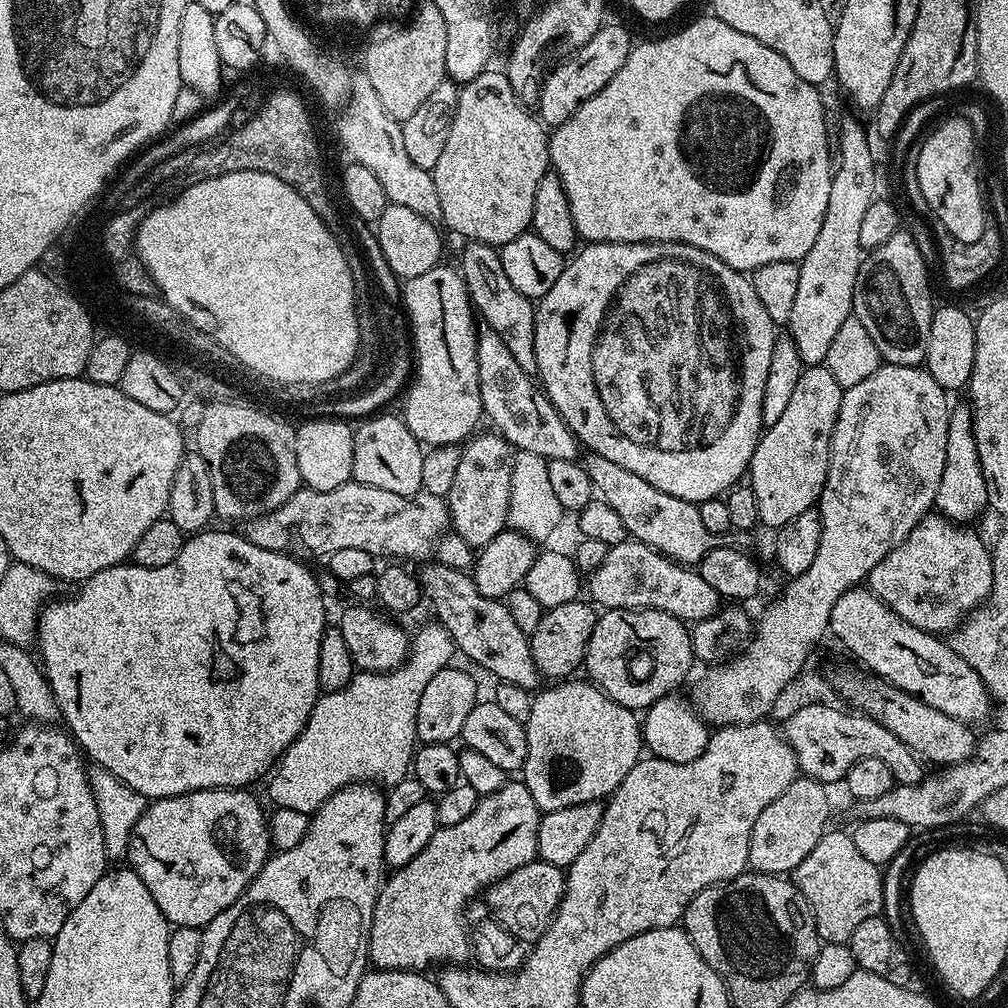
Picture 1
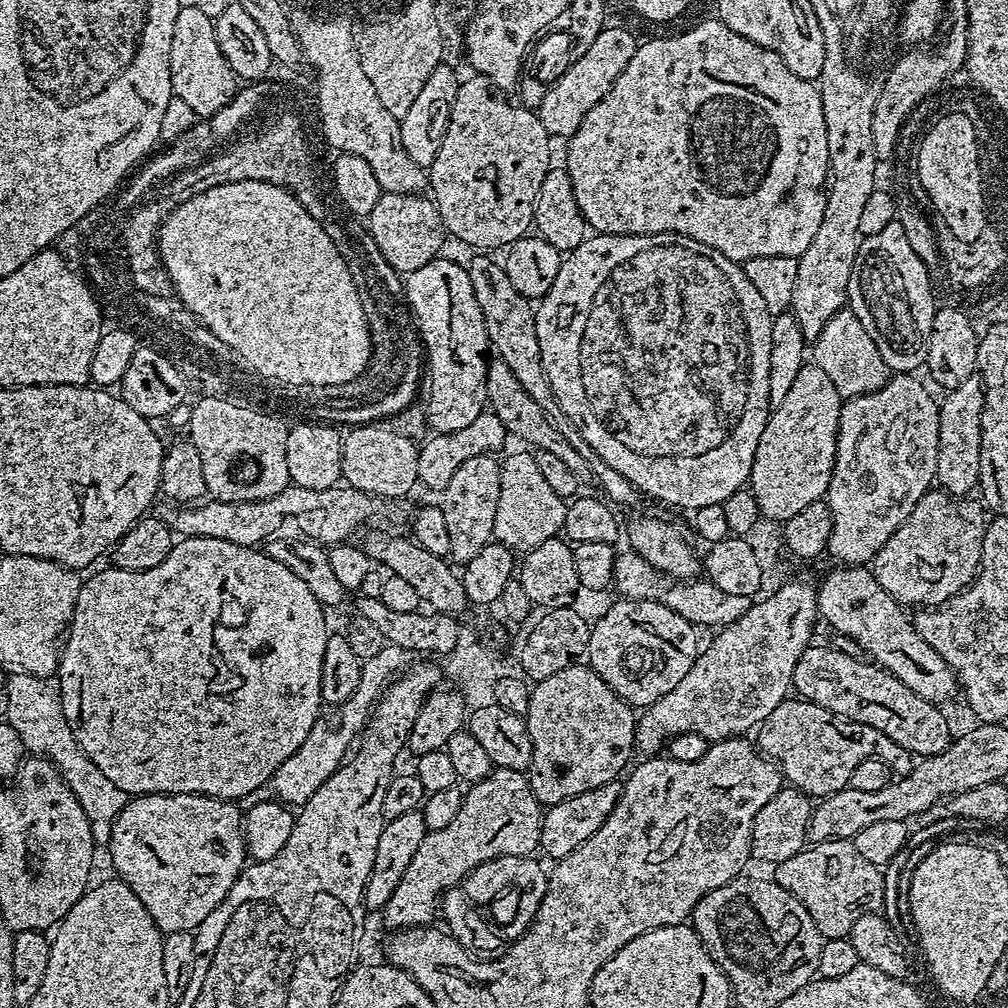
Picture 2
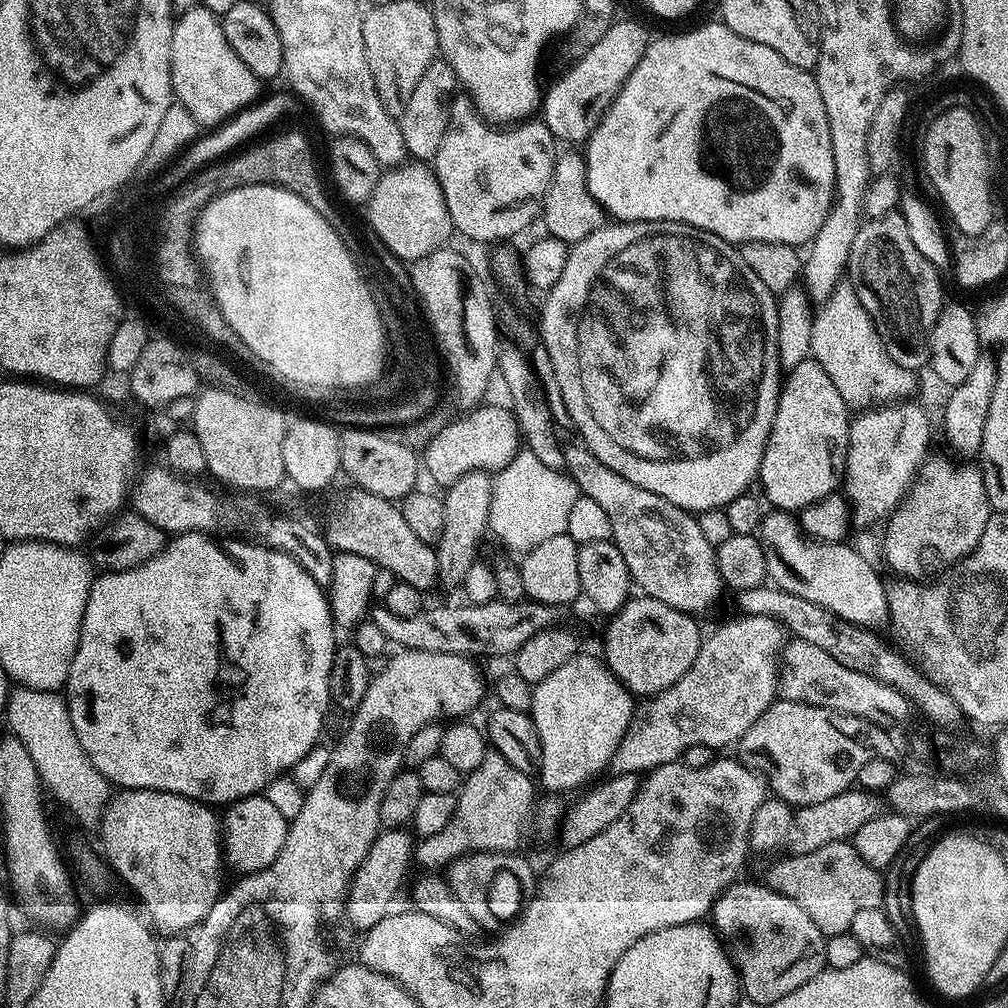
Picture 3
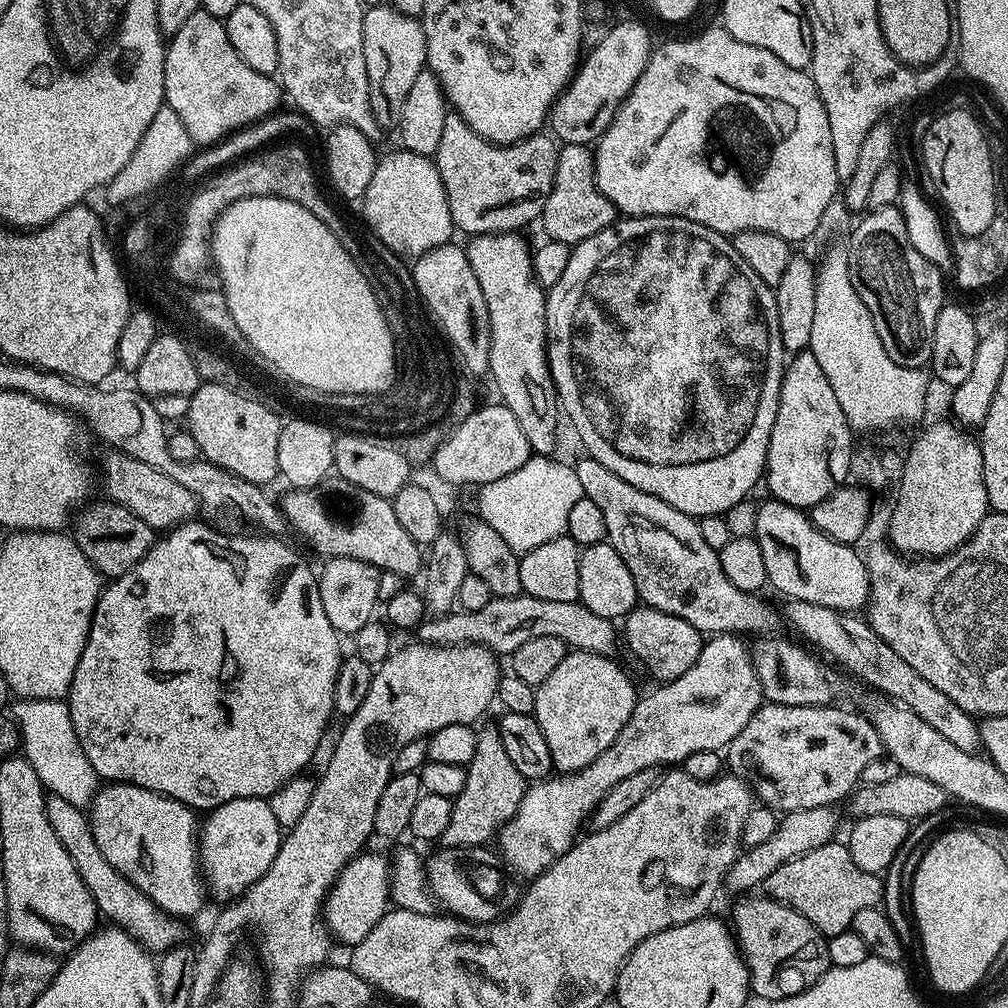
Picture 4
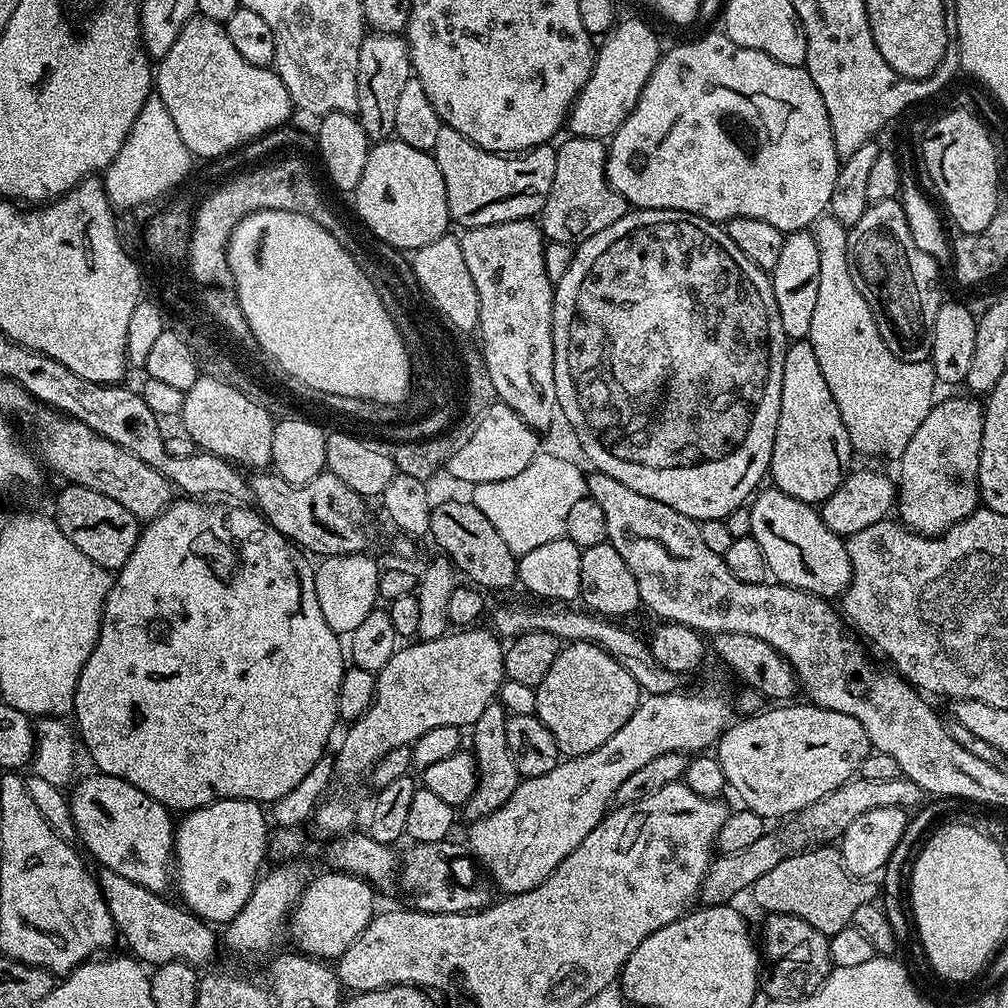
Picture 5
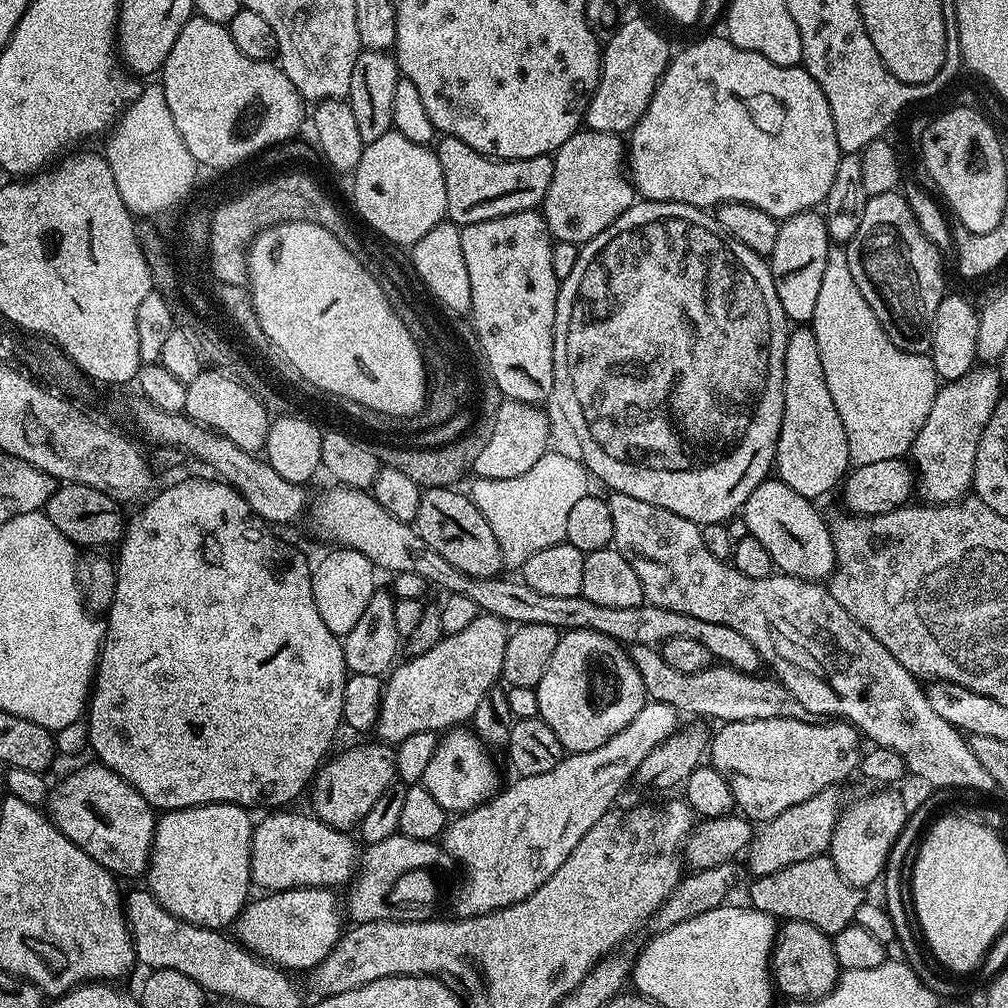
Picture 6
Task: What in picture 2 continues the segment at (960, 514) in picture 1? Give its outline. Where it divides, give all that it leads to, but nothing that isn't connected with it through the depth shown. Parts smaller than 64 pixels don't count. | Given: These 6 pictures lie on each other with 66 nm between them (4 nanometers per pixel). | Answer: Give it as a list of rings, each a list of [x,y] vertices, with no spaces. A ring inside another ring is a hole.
[[[979,375],[971,376],[966,378],[966,382],[962,382],[962,386],[947,389],[943,396],[939,401],[938,466],[935,483],[949,496],[964,498],[975,493],[980,482],[984,382]]]

